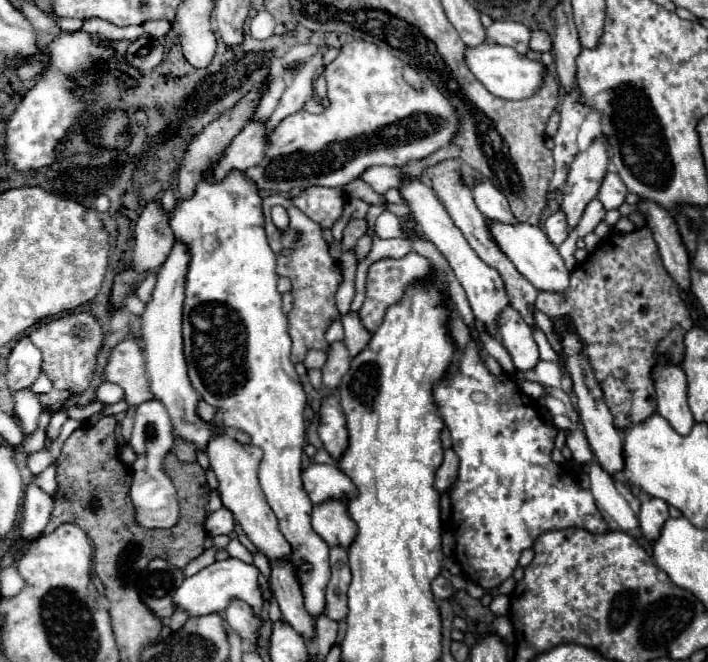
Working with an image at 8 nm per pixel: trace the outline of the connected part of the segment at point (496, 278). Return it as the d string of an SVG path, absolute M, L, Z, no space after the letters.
M403 178L403 184L399 186L399 190L401 190L403 198L409 202L411 212L413 212L413 218L421 226L421 232L425 234L425 238L429 242L433 242L437 246L437 250L447 258L447 262L453 268L457 280L465 288L465 294L467 294L467 300L471 304L471 308L473 308L475 320L483 324L485 332L491 338L497 338L497 332L499 332L499 316L503 314L503 308L509 306L509 298L507 298L507 292L505 292L505 286L503 286L503 280L501 280L499 272L495 268L489 268L473 252L473 248L469 248L467 240L461 236L461 230L453 224L451 216L447 214L447 210L443 208L443 204L439 202L439 198L435 196L435 192L427 184L423 184L421 180L415 180L413 182L409 178Z

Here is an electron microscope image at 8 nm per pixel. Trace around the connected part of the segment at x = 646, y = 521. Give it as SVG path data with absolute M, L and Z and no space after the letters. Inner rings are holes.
M649 498L641 504L641 512L639 512L639 522L641 522L641 530L643 536L649 542L655 542L661 536L661 528L665 524L665 520L669 518L667 512L667 502L661 498Z

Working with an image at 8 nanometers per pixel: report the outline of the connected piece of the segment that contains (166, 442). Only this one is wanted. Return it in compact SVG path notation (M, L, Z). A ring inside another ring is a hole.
M149 400L137 406L135 426L129 444L137 452L137 460L131 466L133 470L133 484L131 484L131 500L137 512L137 522L145 528L171 528L179 520L179 504L175 486L169 476L161 470L161 462L167 456L169 448L173 446L173 426L167 414L167 408L159 400Z

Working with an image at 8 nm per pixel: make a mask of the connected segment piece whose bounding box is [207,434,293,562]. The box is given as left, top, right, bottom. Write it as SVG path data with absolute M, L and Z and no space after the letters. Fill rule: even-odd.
M219 434L209 442L207 456L209 456L211 468L213 468L213 472L217 474L217 480L219 480L219 494L221 494L223 506L233 512L235 520L241 524L247 538L271 562L277 562L277 560L291 562L291 552L293 552L291 544L281 534L277 516L269 508L265 494L261 492L259 480L257 480L257 460L261 460L261 452L257 452L257 448L249 448L249 446L239 444L237 440L229 438L227 434Z

